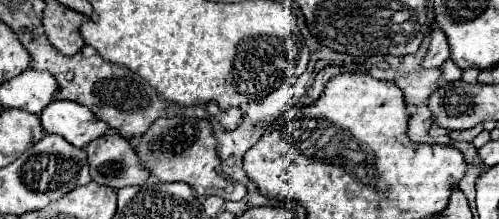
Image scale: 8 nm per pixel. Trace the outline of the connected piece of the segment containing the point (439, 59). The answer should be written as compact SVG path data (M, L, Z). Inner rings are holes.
M434 30L430 34L430 50L422 60L422 68L438 68L442 62L446 62L450 56L446 36L440 30Z

